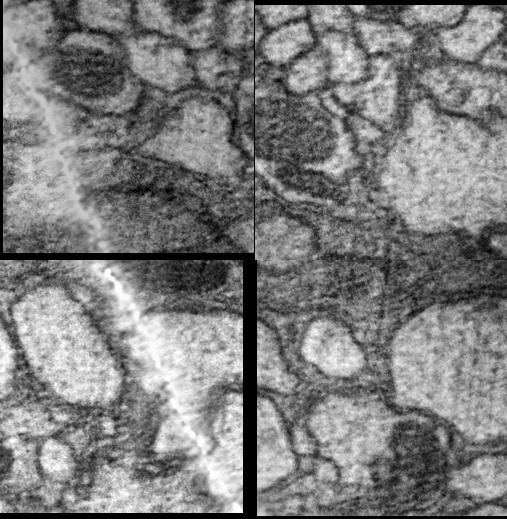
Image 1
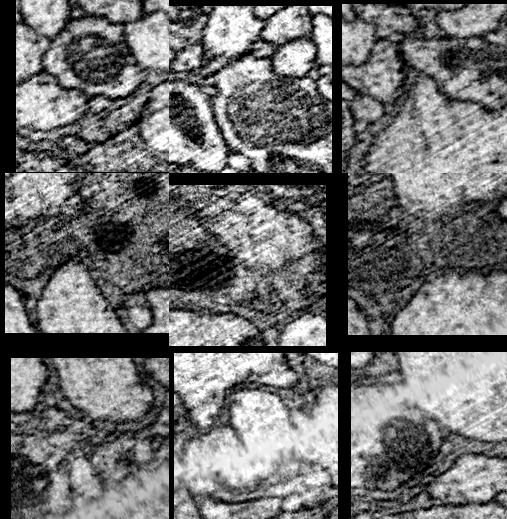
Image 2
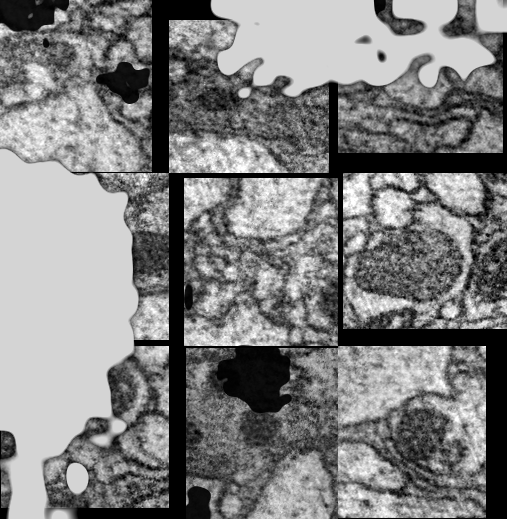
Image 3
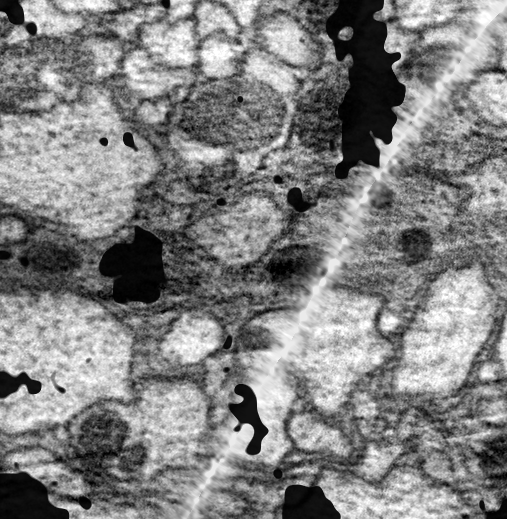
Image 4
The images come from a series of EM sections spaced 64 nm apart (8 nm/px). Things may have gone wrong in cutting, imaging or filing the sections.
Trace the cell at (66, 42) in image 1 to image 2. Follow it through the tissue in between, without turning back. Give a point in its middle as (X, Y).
(89, 55)

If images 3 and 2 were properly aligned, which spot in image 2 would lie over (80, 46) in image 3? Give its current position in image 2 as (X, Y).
(421, 46)

